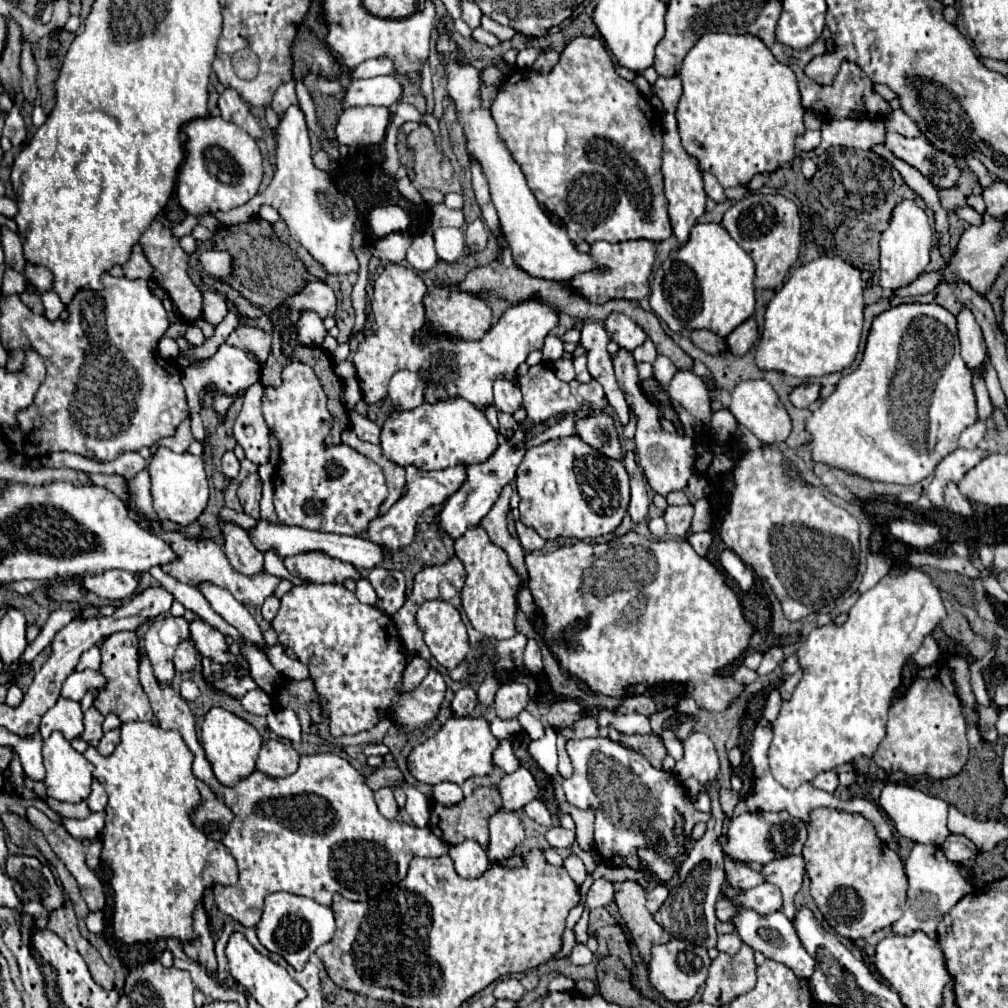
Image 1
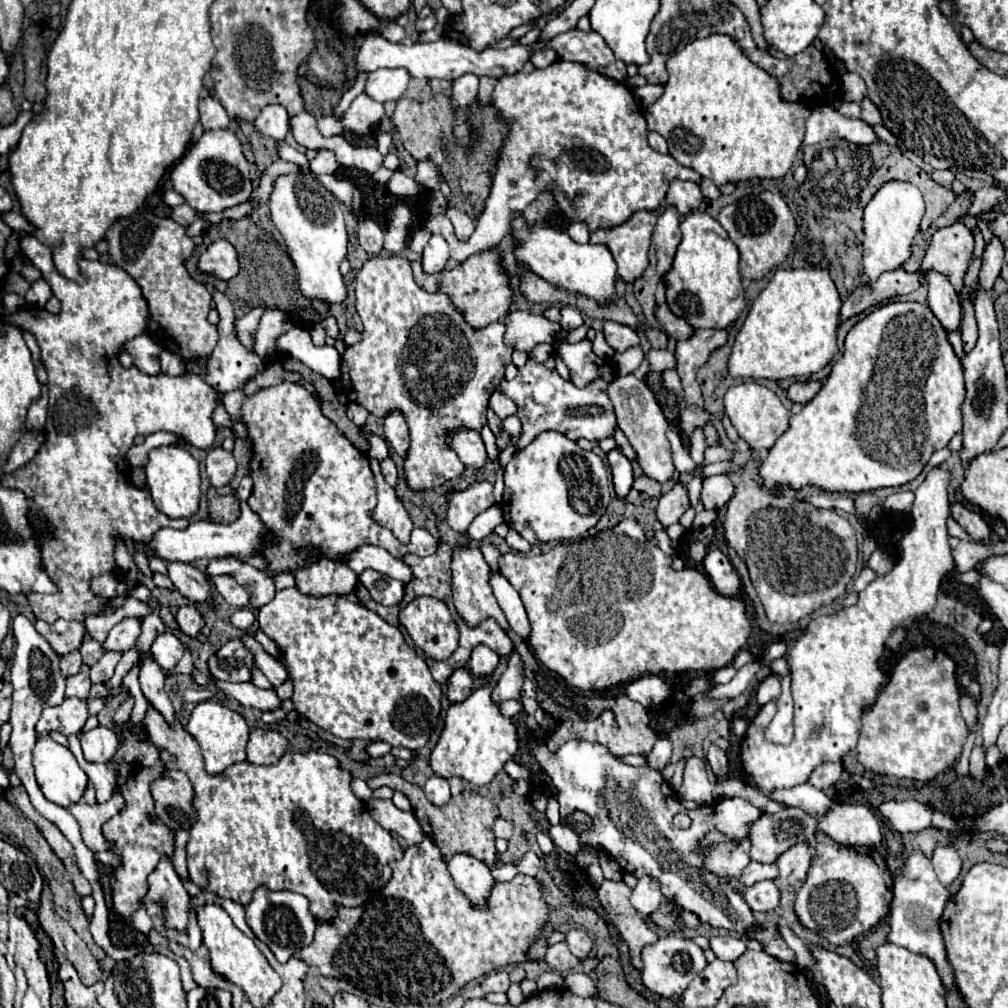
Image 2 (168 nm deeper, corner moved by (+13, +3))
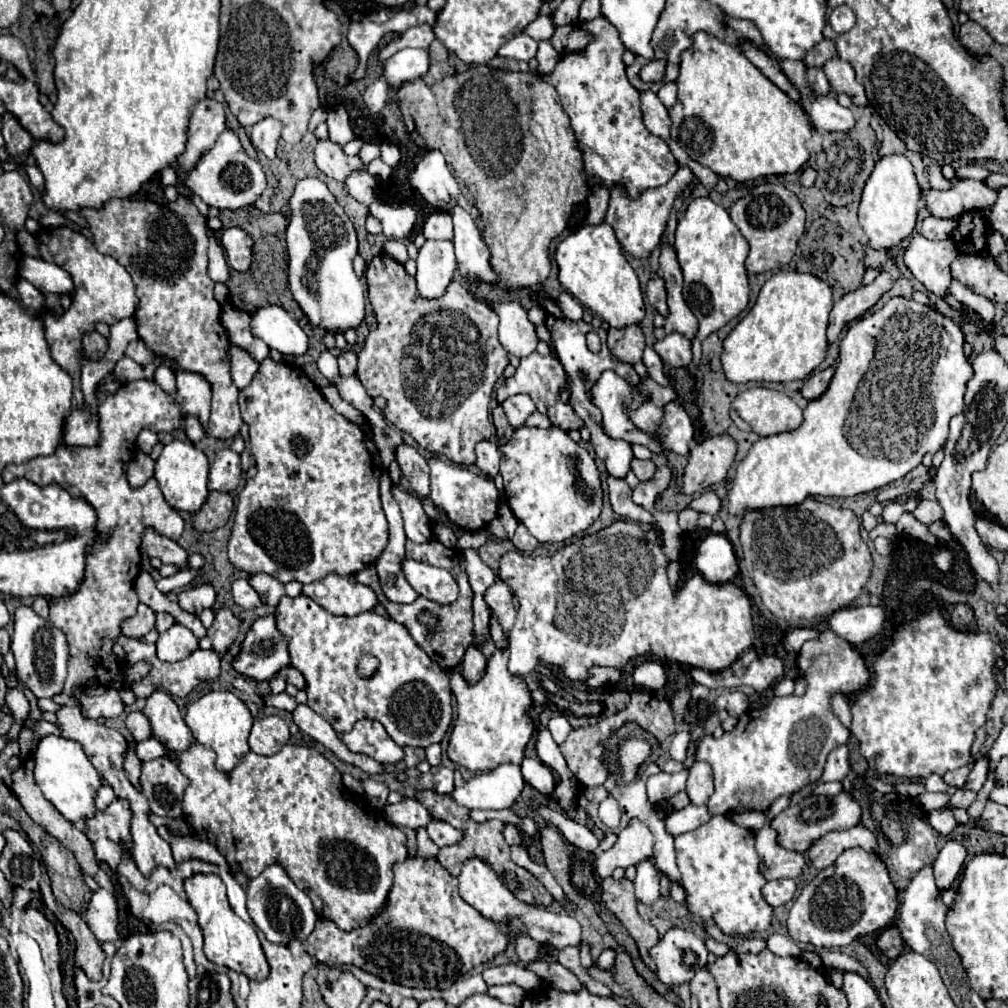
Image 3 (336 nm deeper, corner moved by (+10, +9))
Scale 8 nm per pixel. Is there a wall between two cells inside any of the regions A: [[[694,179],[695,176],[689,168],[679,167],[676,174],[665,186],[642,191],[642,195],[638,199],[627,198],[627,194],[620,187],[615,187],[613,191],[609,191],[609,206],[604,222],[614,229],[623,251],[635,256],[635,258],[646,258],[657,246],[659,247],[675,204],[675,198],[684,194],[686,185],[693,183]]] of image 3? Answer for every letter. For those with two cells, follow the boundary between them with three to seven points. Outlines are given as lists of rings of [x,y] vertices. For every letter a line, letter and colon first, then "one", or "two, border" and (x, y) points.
A: one

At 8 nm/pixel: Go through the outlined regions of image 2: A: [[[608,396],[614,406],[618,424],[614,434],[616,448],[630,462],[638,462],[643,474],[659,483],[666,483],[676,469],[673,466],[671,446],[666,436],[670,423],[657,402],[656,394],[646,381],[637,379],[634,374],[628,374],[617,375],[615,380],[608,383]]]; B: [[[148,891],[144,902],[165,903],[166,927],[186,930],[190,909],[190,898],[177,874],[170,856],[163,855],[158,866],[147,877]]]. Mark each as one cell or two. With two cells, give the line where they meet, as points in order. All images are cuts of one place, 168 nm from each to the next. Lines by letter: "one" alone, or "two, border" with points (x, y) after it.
A: two, border (618, 426), (633, 448), (637, 460)
B: one

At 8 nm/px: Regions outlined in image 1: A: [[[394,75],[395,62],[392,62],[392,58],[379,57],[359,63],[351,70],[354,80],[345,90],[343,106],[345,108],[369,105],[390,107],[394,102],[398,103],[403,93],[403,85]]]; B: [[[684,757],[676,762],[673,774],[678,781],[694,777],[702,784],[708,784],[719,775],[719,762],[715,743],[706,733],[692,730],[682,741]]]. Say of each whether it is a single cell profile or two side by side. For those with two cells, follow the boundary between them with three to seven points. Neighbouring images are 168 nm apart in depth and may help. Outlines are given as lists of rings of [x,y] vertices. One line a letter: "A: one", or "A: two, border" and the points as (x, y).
A: two, border (393, 76), (391, 74), (377, 75), (356, 78), (354, 80)
B: one

